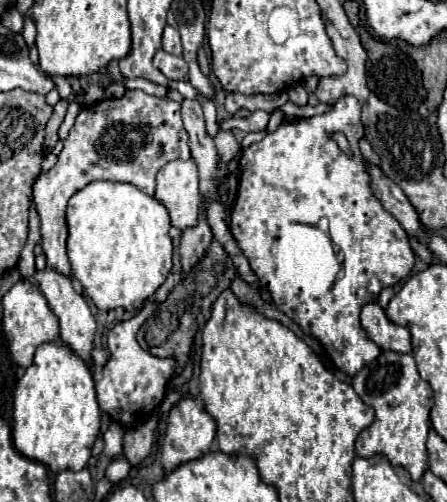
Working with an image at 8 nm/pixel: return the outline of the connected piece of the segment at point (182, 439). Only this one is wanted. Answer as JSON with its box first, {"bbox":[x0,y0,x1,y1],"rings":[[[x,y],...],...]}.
{"bbox":[162,395,216,473],"rings":[[[184,395],[170,409],[168,419],[166,419],[166,435],[164,435],[164,443],[162,443],[162,465],[164,465],[166,473],[184,461],[192,461],[204,453],[208,453],[214,437],[216,437],[214,417],[192,395]]]}

